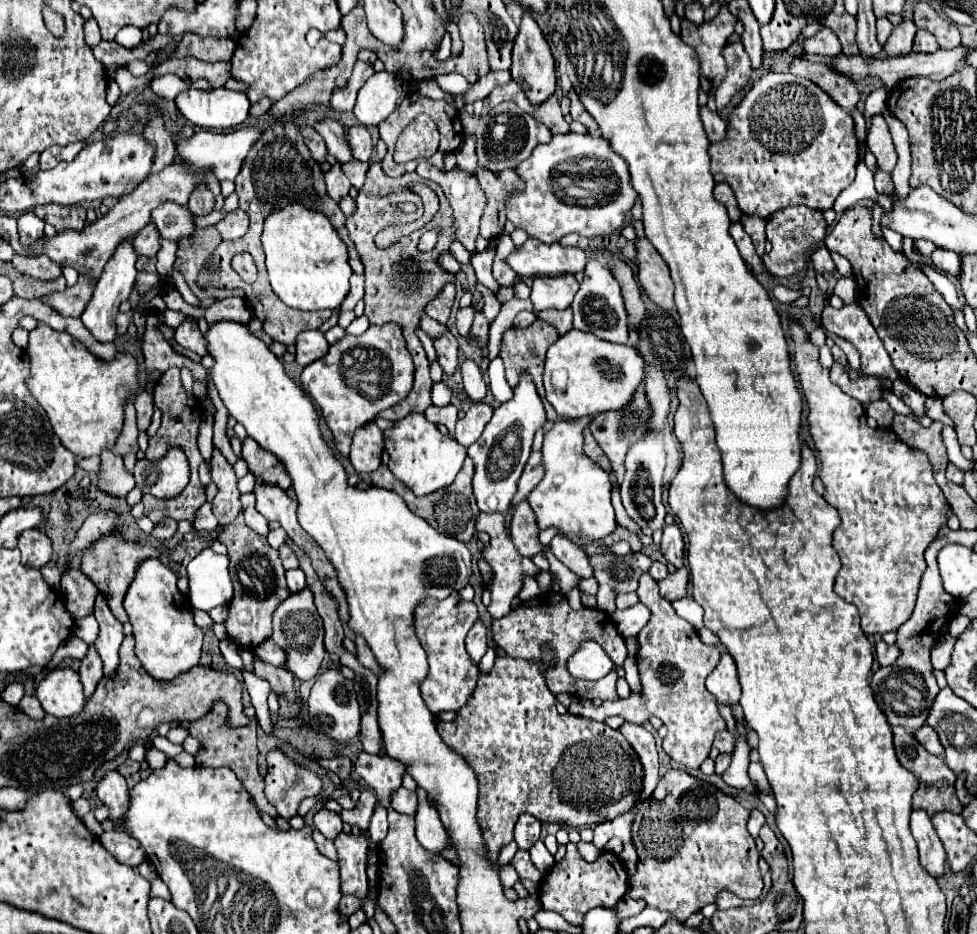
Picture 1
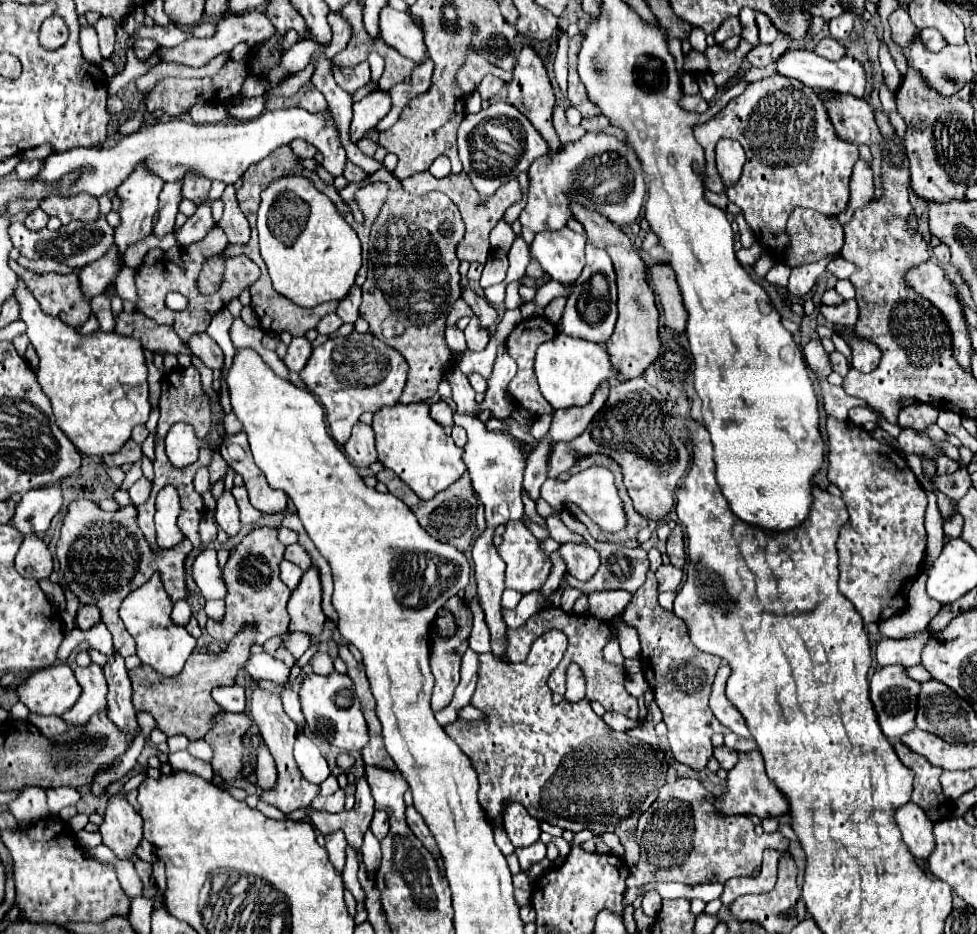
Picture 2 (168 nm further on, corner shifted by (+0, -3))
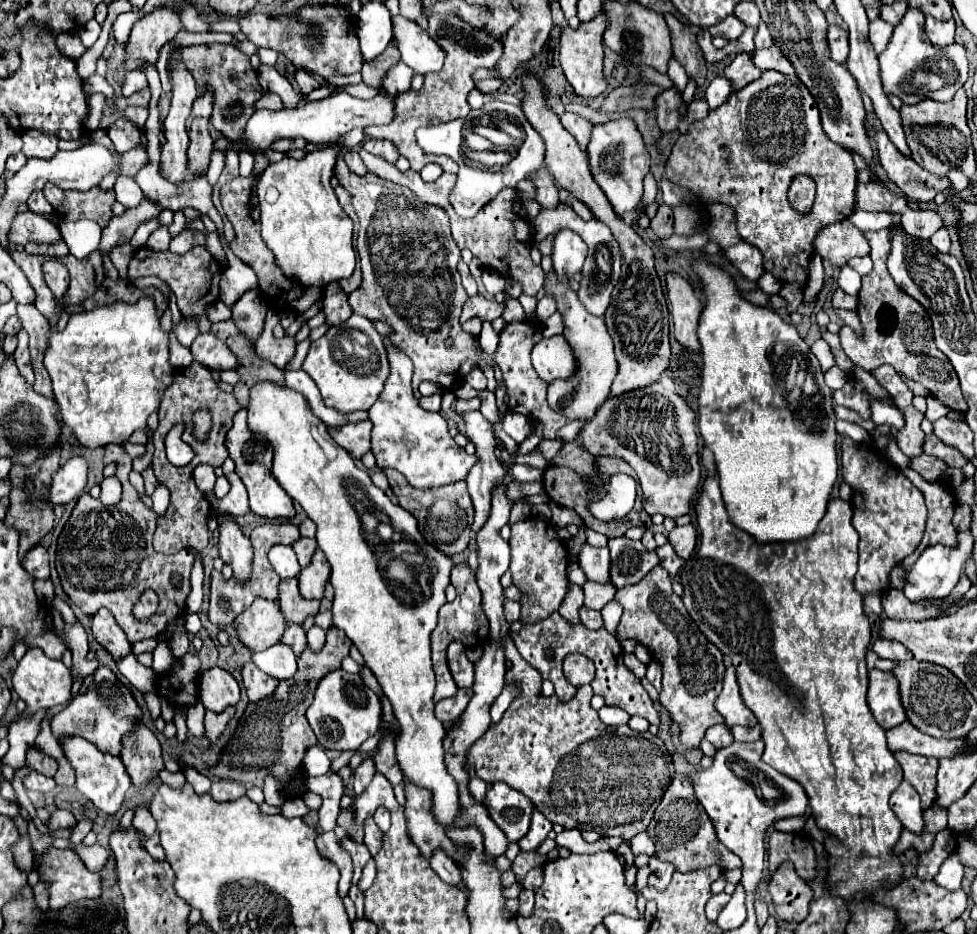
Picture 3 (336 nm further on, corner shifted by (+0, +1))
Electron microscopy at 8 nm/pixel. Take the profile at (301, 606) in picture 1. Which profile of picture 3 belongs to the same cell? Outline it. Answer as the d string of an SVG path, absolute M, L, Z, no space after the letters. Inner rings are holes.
M316 550L312 562L300 572L300 592L304 598L312 600L324 598L324 586L330 580L330 564L326 562L326 556L322 550Z

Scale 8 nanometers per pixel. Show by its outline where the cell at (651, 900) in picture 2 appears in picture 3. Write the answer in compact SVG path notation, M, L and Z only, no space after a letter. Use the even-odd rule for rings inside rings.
M652 856L650 858L650 878L648 878L648 884L650 886L656 886L658 890L664 890L670 880L672 880L672 874L674 874L674 868L670 866L670 862L662 862L660 858Z

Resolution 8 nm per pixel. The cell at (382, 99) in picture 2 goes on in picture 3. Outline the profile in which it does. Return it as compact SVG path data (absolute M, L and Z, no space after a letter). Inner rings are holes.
M340 148L312 150L302 160L282 158L280 162L270 162L270 166L258 178L258 202L260 202L260 222L262 238L268 248L276 254L276 262L288 278L298 280L302 286L326 286L340 278L348 278L354 272L356 254L352 248L352 220L344 214L330 186L334 174L334 162Z

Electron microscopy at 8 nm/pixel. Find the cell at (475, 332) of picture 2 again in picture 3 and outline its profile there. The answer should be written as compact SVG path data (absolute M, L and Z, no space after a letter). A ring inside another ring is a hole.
M476 294L472 296L466 304L464 304L464 310L462 310L462 322L466 322L468 318L472 316L480 316L482 320L496 320L502 316L502 310L504 310L504 304L502 302L492 302L492 300L486 300L484 296Z

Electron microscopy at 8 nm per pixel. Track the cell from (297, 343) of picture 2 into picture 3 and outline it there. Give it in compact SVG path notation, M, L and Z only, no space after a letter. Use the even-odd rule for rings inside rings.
M266 332L256 342L256 354L268 362L272 362L278 368L284 368L286 362L292 358L296 348L296 342L292 336L284 336L282 340L276 340L272 332Z

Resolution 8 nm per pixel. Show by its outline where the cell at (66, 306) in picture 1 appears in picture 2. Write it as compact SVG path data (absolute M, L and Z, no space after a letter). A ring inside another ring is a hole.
M116 246L98 262L92 262L88 266L84 266L80 270L80 286L82 286L82 294L86 294L86 300L90 302L92 298L96 298L98 294L102 294L106 290L106 286L116 278L118 272L118 254L116 254Z

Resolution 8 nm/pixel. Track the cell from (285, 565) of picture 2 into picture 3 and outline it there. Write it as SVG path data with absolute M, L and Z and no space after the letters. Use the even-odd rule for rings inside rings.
M276 544L270 550L270 564L274 566L274 570L278 572L280 578L292 578L298 576L300 572L300 564L296 558L296 552L292 546L284 546L284 544Z

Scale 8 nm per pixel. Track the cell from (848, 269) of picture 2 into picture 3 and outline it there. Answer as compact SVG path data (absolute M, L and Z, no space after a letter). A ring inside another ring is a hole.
M858 256L858 258L852 258L850 262L848 262L858 274L870 274L870 270L872 270L872 260L870 260L870 256Z

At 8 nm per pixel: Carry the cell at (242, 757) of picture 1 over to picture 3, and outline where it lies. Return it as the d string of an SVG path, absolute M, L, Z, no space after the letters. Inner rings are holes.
M226 708L222 712L210 712L206 710L206 736L210 738L210 742L216 742L218 736L224 732L228 720L234 716L234 708Z

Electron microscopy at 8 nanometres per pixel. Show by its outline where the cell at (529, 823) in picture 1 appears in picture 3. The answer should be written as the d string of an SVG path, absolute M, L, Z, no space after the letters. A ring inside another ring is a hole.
M494 782L488 786L484 806L510 842L518 842L528 832L534 804L506 782Z

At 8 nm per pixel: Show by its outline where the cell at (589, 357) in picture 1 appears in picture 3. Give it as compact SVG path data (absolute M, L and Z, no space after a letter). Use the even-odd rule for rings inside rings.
M562 336L542 338L532 350L532 366L544 382L570 378L576 370L576 356Z

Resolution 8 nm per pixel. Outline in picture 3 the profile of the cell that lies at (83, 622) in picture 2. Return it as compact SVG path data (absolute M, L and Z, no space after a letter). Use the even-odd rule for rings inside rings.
M102 608L92 618L92 634L94 638L114 656L114 660L120 660L128 654L132 654L132 644L122 632L122 628L114 622L114 616L110 610Z

